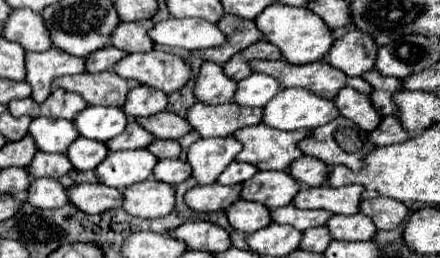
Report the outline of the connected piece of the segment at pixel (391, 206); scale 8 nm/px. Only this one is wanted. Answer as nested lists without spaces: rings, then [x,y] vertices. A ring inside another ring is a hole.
[[[376,197],[376,199],[370,199],[370,201],[362,201],[360,211],[364,215],[368,215],[378,229],[398,227],[408,213],[408,209],[402,201],[396,201],[396,199],[390,199],[390,197]]]

